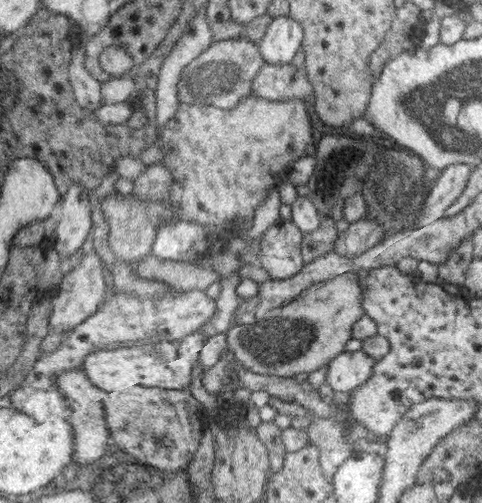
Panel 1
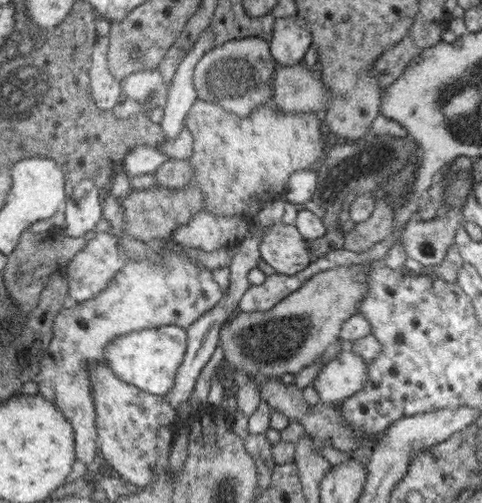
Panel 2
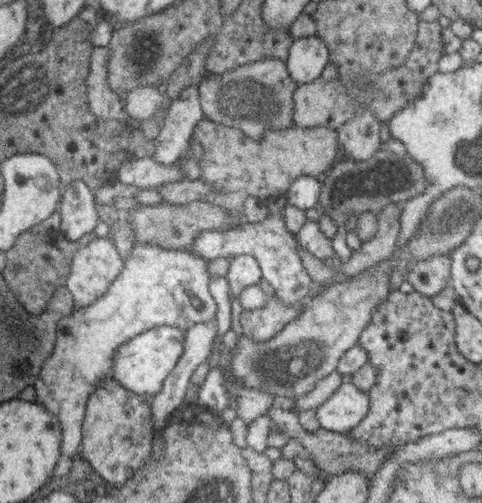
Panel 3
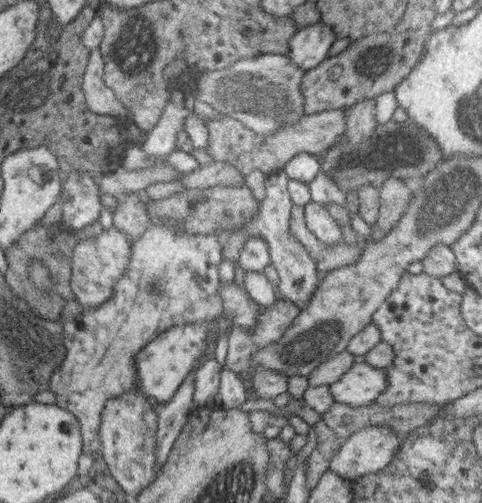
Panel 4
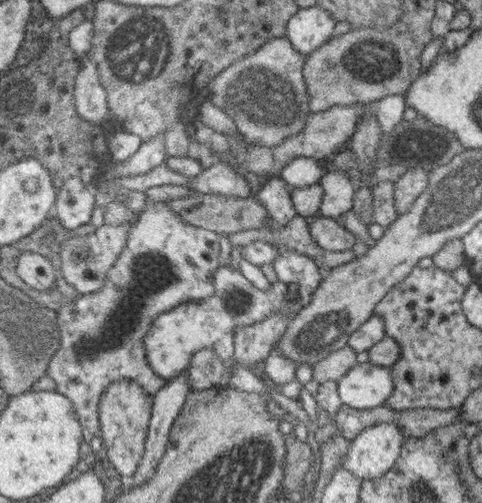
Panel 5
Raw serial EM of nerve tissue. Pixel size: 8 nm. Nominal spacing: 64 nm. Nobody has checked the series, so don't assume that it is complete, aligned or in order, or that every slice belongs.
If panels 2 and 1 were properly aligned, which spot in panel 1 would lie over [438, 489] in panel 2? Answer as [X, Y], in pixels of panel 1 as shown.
[462, 465]

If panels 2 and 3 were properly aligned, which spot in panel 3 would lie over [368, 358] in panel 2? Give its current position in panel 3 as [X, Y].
[363, 388]

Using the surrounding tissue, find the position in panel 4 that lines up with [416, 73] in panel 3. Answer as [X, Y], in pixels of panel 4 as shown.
[415, 31]

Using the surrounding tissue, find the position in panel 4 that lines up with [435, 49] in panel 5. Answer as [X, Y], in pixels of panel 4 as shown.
[433, 35]

